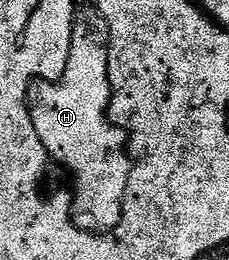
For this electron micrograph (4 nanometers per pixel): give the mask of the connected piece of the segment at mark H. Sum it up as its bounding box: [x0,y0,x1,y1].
[30,22,133,234]

